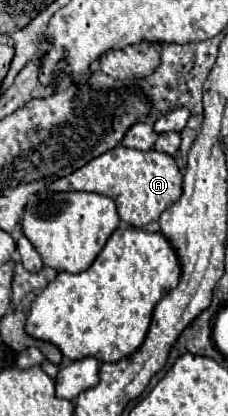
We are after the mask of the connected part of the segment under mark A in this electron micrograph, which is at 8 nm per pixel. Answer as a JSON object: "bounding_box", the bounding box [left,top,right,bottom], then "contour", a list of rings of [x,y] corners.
{"bounding_box":[49,145,183,227],"contour":[[[123,145],[107,151],[105,155],[89,161],[85,167],[77,169],[69,177],[57,179],[51,183],[49,191],[93,191],[99,195],[107,195],[115,201],[121,221],[133,227],[145,227],[151,221],[157,221],[159,215],[169,209],[181,197],[183,177],[175,159],[167,153],[151,151],[137,151],[127,149]]]}

